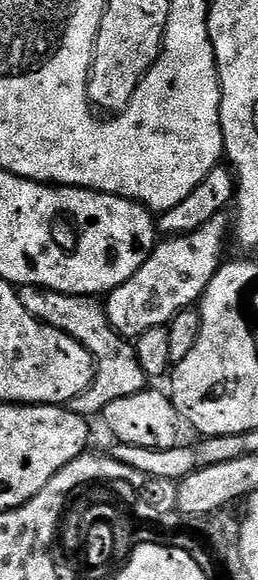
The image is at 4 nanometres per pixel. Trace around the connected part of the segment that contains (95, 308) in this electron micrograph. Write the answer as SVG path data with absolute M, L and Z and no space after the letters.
M35 285L18 286L21 307L29 311L39 321L44 321L57 331L65 331L81 347L89 351L95 360L95 378L90 387L81 395L77 395L69 403L69 408L77 415L88 419L98 418L117 399L129 399L129 395L137 395L148 388L149 378L141 363L137 363L137 351L134 344L125 338L109 323L104 302L98 296L73 295L52 289L38 289Z

